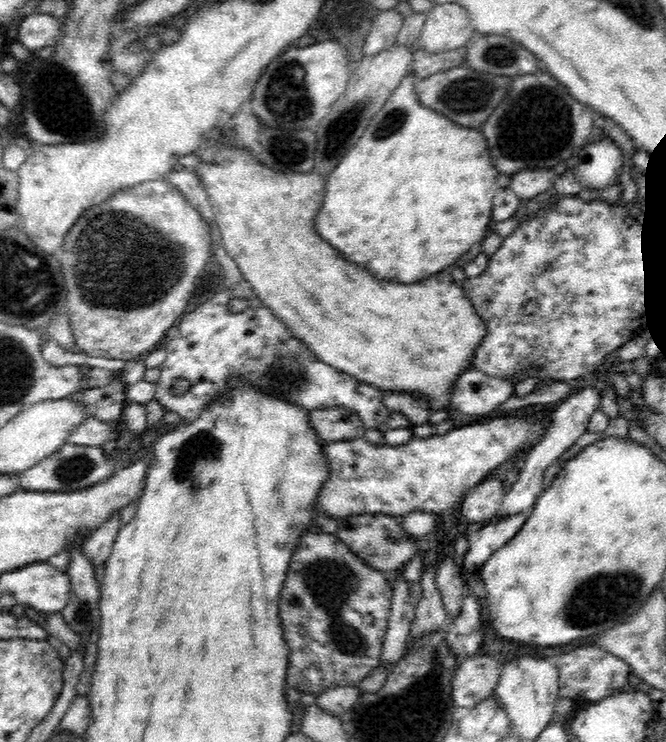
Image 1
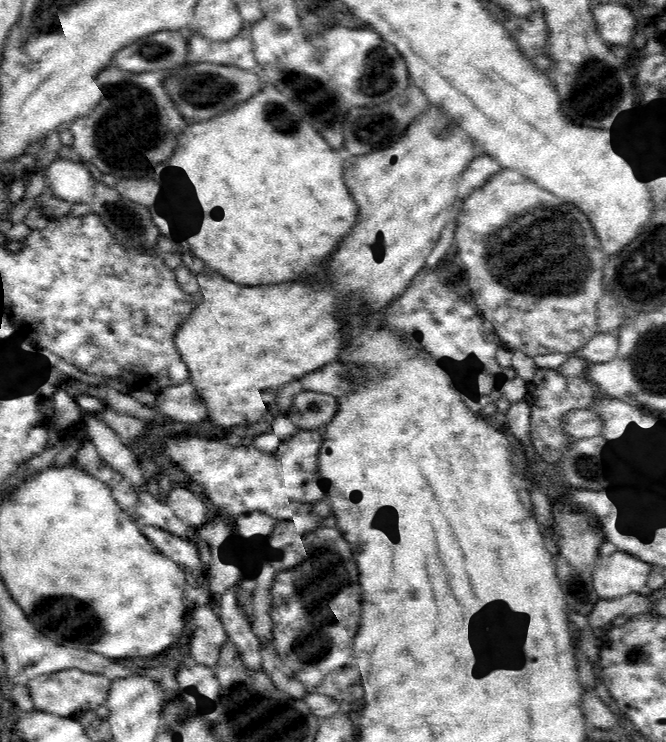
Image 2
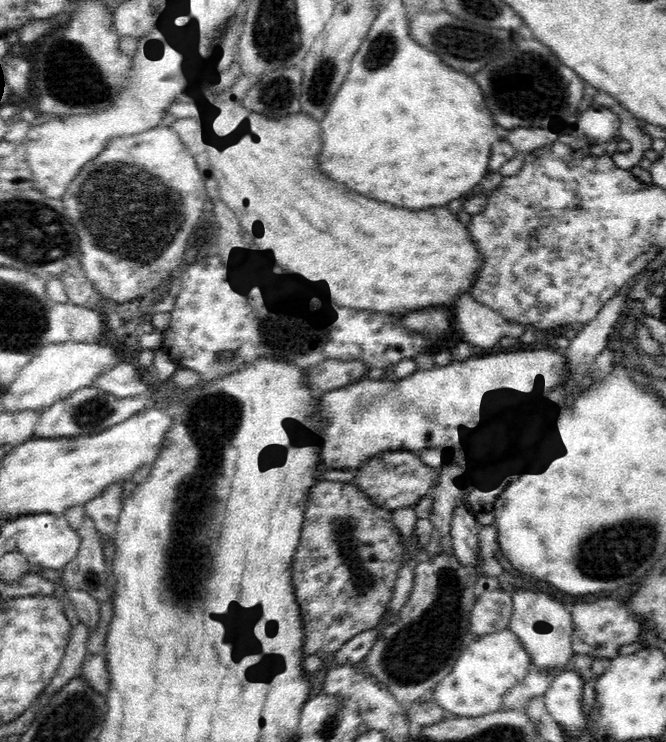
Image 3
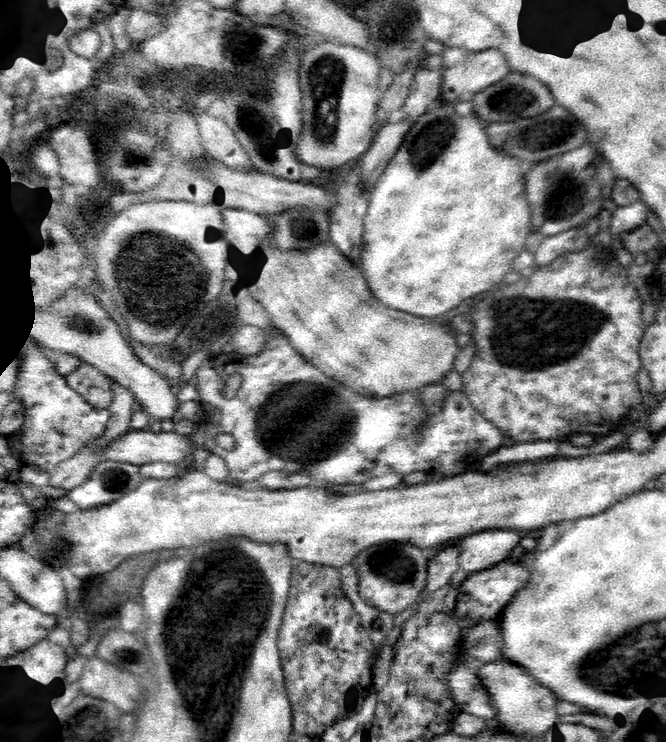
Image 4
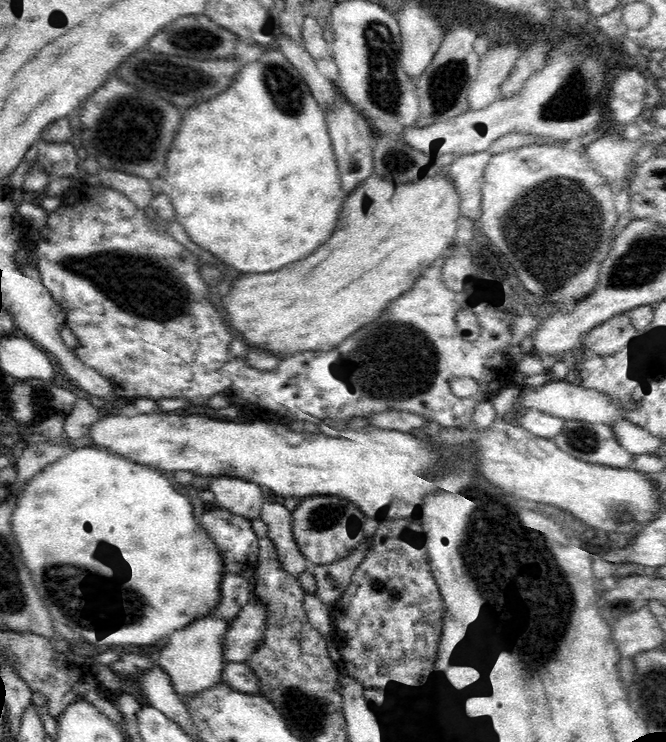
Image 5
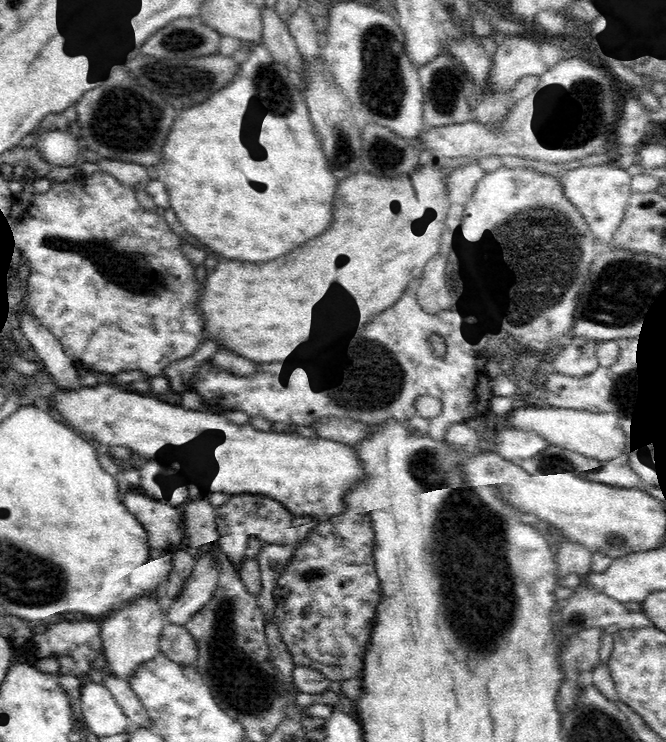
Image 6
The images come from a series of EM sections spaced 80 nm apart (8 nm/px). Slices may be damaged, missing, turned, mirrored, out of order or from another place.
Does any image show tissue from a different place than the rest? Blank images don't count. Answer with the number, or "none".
none

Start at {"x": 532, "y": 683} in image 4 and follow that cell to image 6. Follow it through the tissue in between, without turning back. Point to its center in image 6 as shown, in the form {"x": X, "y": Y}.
{"x": 133, "y": 637}

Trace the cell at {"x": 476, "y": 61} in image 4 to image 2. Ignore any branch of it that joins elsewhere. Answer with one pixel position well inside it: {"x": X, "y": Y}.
{"x": 216, "y": 17}

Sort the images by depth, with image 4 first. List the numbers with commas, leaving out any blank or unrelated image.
4, 5, 6, 3, 1, 2

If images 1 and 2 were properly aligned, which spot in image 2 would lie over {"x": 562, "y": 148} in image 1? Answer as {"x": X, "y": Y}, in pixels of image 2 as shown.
{"x": 108, "y": 164}

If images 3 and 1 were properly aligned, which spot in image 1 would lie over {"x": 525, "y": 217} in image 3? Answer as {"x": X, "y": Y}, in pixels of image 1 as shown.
{"x": 518, "y": 276}

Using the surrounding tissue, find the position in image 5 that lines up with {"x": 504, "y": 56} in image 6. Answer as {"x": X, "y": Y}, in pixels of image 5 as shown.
{"x": 497, "y": 42}

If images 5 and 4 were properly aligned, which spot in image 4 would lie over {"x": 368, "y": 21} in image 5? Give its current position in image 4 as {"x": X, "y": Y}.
{"x": 342, "y": 67}

